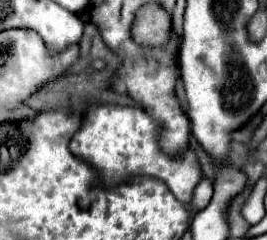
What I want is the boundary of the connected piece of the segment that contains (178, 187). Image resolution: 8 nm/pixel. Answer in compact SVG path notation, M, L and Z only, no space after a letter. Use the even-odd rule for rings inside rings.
M89 105L81 117L81 127L73 135L69 149L75 155L83 155L87 163L99 171L99 181L103 185L115 185L131 175L153 175L163 179L173 195L191 209L191 197L195 187L203 179L201 163L195 151L187 147L181 157L171 157L159 147L161 125L145 109L133 105Z

